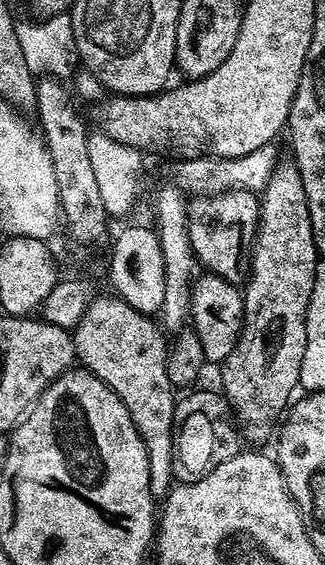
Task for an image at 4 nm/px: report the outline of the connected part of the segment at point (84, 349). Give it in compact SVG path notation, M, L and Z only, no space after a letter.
M113 293L98 294L89 300L89 307L77 327L71 331L73 350L86 368L102 381L119 398L143 437L151 469L151 493L154 500L164 500L174 486L173 433L175 409L178 400L173 399L175 388L167 377L167 335L156 318L132 308Z

